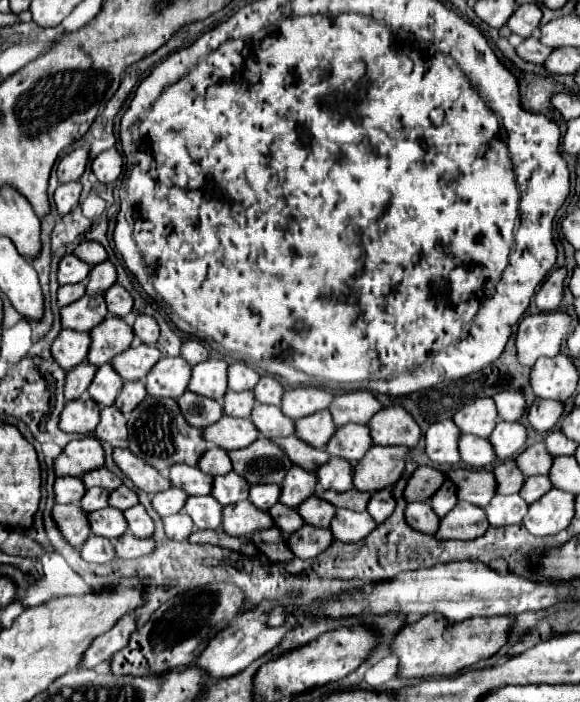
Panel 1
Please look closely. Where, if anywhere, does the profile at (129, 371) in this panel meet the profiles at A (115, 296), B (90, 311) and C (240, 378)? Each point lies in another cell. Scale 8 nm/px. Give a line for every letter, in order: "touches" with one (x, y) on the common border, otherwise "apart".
A: apart
B: apart
C: apart

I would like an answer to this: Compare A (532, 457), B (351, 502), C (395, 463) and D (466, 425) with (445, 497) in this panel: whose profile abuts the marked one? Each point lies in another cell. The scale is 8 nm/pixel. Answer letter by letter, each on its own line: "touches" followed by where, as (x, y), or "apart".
A: apart
B: apart
C: apart
D: apart

